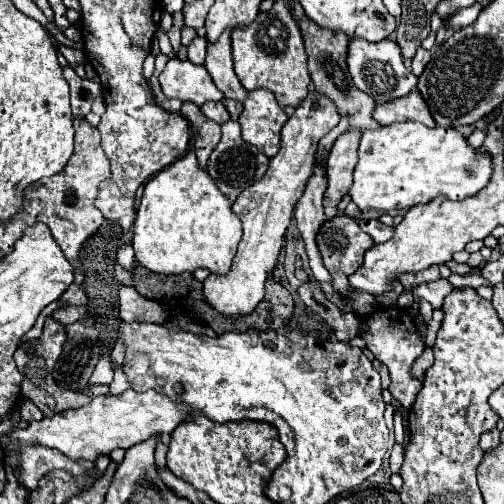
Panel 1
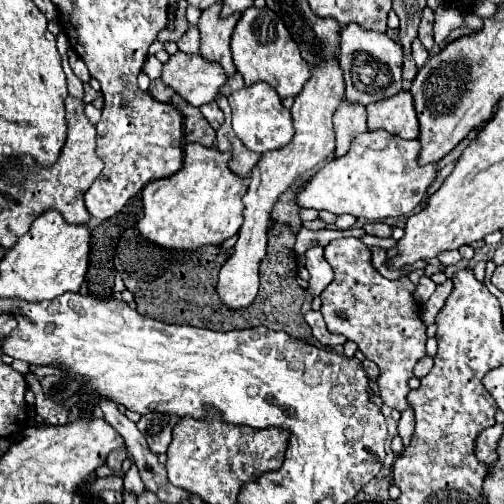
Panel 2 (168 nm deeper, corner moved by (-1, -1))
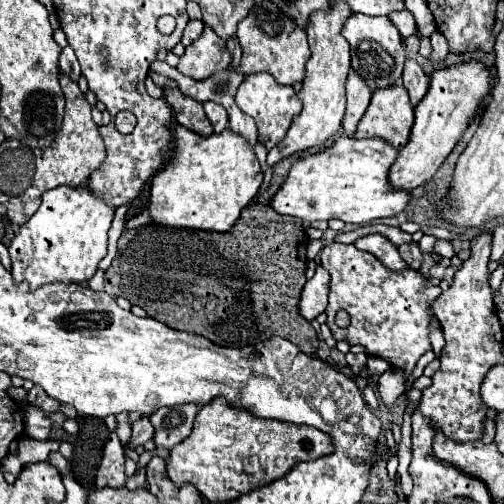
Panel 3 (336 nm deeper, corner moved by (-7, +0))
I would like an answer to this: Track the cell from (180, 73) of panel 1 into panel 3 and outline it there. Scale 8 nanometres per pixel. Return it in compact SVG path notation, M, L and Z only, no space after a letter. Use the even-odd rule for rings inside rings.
M205 27L203 35L185 49L185 53L179 57L177 69L197 81L203 81L211 77L213 73L225 71L231 63L231 55L223 43L209 27Z

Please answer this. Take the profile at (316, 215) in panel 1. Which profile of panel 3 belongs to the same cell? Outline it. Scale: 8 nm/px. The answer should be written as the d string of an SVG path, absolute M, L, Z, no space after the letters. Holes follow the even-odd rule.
M317 265L313 279L305 283L303 293L301 293L299 311L307 321L313 321L321 311L325 311L329 281L331 281L331 275L327 275L327 271L321 265Z

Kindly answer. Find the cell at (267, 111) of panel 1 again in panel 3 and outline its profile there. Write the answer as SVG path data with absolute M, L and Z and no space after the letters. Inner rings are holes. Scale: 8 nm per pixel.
M255 73L255 75L245 77L245 81L239 85L235 101L245 115L255 119L257 129L259 129L259 143L267 151L273 149L287 135L295 115L299 115L299 111L301 111L301 105L299 105L295 91L291 87L283 87L283 85L275 83L275 79L265 73Z

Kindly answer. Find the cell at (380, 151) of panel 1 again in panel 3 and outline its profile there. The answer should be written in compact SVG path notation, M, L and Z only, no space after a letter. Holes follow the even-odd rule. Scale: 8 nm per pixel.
M341 135L327 151L301 159L291 167L287 181L271 199L271 207L303 221L341 219L353 225L399 215L409 207L413 191L397 189L389 181L389 169L397 155L399 149L381 137L357 139Z

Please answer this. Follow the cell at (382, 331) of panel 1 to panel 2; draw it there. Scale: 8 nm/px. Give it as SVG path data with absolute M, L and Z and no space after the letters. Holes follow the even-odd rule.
M339 238L339 240L331 240L325 246L325 260L331 264L333 272L335 272L335 280L323 290L321 294L321 314L325 318L327 330L331 334L341 334L347 340L355 342L357 348L379 366L379 378L377 378L377 386L379 386L379 396L381 400L389 406L395 408L399 412L403 412L405 408L409 408L407 404L407 394L409 394L409 386L407 380L413 376L413 366L427 356L425 352L425 342L427 342L427 334L425 334L425 324L421 320L421 308L417 306L413 292L415 292L415 284L402 276L397 280L387 280L383 278L371 264L371 250L359 240L359 238ZM337 312L345 312L345 320L341 320L337 316Z

